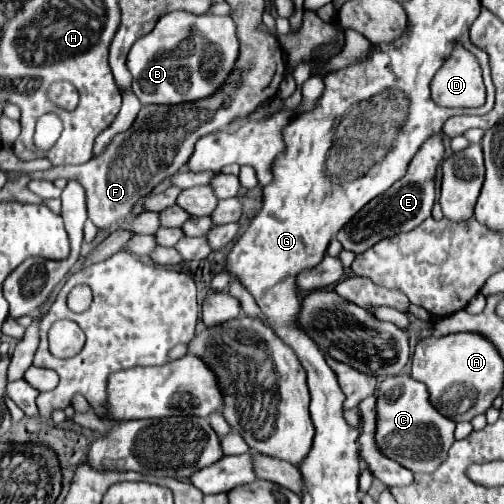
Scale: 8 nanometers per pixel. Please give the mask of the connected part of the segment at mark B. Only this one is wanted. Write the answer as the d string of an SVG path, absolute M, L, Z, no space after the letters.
M171 12L159 20L159 24L137 40L129 52L127 66L133 74L133 92L143 106L147 104L161 104L161 106L175 106L185 102L195 102L209 98L221 90L233 66L239 58L239 38L235 22L229 16L191 16L187 12Z

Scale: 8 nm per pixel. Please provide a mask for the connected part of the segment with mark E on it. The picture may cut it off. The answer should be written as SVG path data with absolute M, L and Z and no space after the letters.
M433 134L411 160L407 174L401 180L397 180L385 194L371 200L371 204L367 204L361 212L357 212L353 220L339 230L337 240L343 244L343 248L355 254L361 254L373 244L377 244L379 240L391 238L399 232L409 232L417 228L425 218L429 218L435 202L435 172L437 172L437 166L443 162L443 156L445 156L443 136Z

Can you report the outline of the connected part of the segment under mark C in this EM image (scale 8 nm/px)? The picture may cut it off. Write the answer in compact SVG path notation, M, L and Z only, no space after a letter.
M389 376L379 384L377 400L377 444L385 456L403 464L411 472L435 472L447 458L447 450L453 444L455 422L441 416L429 400L427 386L415 382L411 376Z

